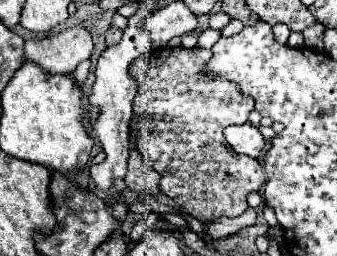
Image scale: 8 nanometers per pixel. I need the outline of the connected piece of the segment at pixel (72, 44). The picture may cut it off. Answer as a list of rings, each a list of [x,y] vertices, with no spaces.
[[[72,26],[58,34],[26,40],[24,54],[50,74],[72,74],[82,60],[90,58],[92,36],[84,26]]]

